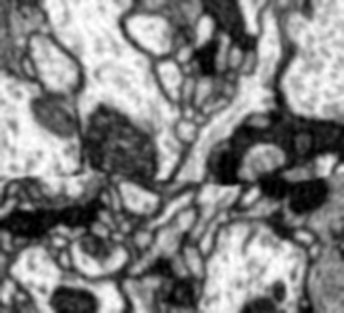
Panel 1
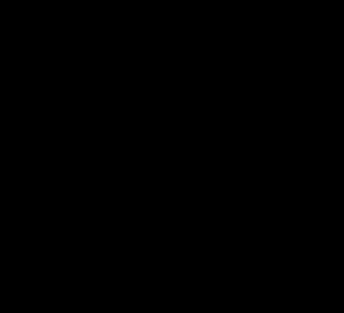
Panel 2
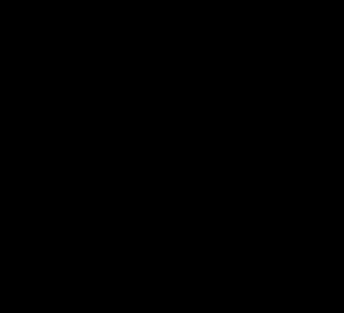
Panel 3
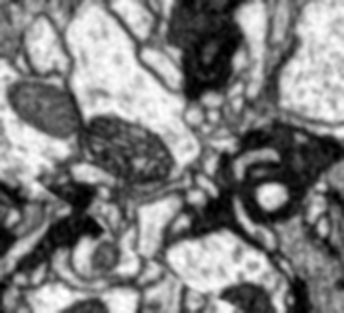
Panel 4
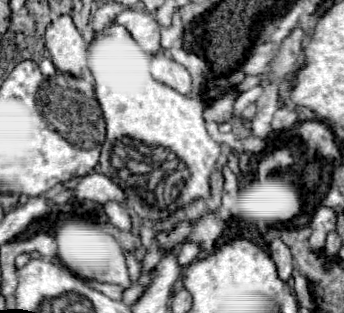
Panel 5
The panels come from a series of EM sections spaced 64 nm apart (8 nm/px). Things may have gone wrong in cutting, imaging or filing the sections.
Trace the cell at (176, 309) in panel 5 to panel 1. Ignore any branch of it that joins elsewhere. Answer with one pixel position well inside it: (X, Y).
(193, 259)

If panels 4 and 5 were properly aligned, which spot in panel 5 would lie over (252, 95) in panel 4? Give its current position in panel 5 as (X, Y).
(270, 93)

